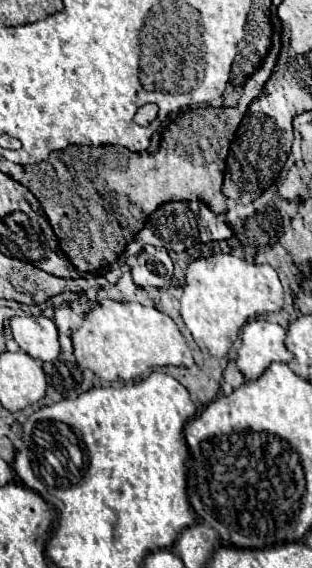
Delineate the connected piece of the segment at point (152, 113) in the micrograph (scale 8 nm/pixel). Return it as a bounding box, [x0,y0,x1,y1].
[135,105,157,125]

